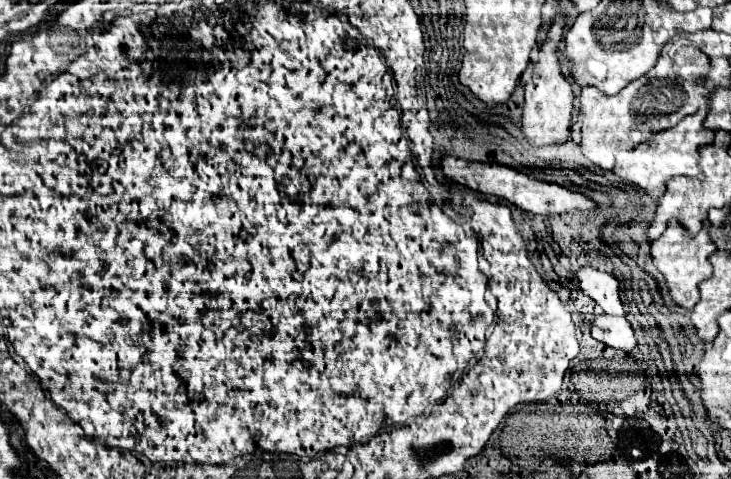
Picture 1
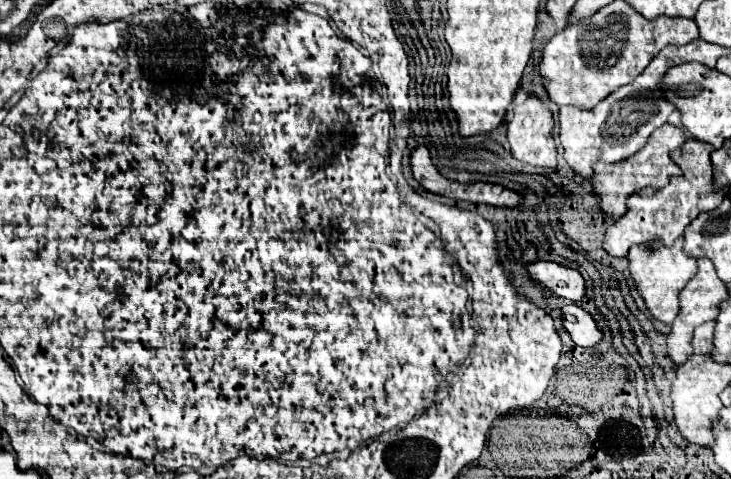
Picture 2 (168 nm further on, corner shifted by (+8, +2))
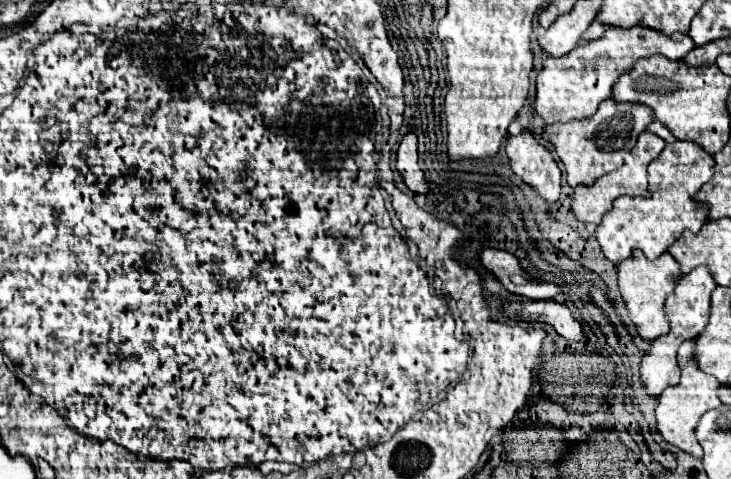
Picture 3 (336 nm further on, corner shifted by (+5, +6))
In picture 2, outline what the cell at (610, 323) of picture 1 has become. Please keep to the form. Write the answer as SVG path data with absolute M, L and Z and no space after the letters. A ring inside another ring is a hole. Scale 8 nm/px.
M569 303L563 307L563 317L565 317L563 327L569 331L569 335L577 345L593 347L601 343L603 331L597 327L595 319L585 309L581 309L575 303Z

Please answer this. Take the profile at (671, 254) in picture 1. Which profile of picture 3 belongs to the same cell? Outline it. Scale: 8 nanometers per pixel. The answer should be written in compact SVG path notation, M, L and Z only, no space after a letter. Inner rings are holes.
M636 253L630 261L622 261L618 265L618 287L622 301L630 313L636 335L644 341L654 341L668 331L662 305L664 299L674 291L674 285L678 285L678 281L678 263L670 257L670 253L662 253L654 261L648 261L644 253Z

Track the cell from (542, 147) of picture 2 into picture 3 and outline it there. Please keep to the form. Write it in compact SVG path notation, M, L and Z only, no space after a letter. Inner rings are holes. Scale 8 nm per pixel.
M528 131L510 137L506 143L512 171L530 185L544 201L554 203L560 197L560 169L546 147Z

